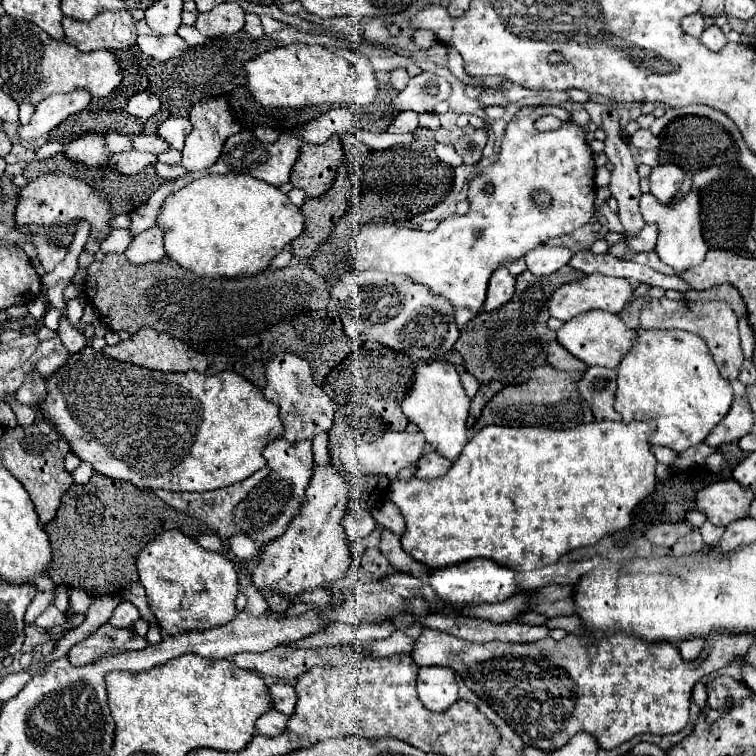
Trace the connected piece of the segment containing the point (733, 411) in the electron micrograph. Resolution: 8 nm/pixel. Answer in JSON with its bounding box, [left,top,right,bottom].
[706,397,754,447]

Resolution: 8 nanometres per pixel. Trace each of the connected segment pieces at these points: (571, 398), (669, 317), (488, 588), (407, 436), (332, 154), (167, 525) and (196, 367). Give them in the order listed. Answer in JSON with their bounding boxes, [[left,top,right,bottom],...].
[[472,365,594,433],[640,297,744,381],[432,559,520,603],[362,433,426,481],[290,135,342,197],[44,473,212,597],[104,327,208,373]]

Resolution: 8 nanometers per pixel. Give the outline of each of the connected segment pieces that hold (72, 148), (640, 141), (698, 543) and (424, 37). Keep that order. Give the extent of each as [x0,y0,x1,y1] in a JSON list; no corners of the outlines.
[[62,133,112,165],[630,129,660,149],[672,529,704,555],[413,29,440,49]]

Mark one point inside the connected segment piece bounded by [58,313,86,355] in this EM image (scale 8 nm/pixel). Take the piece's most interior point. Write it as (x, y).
(73, 341)

